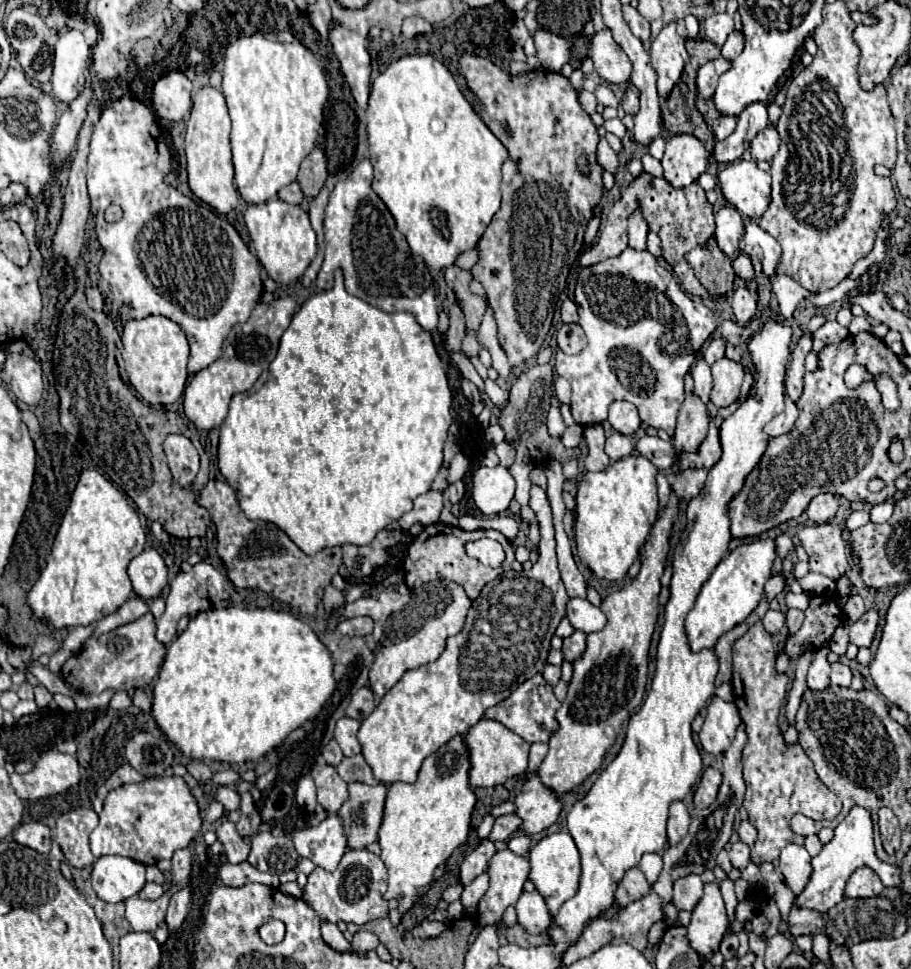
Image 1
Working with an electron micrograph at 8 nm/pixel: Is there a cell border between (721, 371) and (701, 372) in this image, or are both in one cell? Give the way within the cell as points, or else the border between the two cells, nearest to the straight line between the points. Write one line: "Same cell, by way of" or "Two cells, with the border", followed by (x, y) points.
Two cells, with the border (710, 405), (709, 396), (713, 387), (711, 366)

